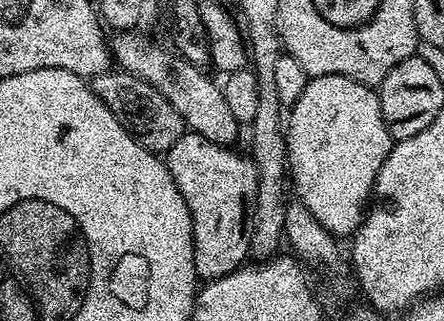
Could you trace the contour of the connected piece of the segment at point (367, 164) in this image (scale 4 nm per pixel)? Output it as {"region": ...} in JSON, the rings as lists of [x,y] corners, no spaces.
{"region":[[[326,74],[311,78],[305,92],[289,108],[285,118],[287,168],[289,180],[295,184],[298,201],[334,236],[354,235],[365,217],[373,198],[375,178],[381,164],[389,156],[393,139],[381,112],[378,93],[372,87],[352,78]]]}

